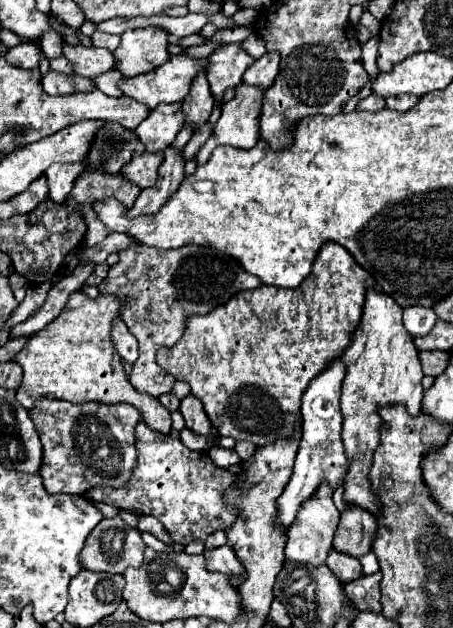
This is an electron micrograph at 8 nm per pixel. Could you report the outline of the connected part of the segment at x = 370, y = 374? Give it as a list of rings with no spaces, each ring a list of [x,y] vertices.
[[[374,289],[366,291],[366,303],[362,311],[362,321],[358,323],[350,347],[344,351],[342,361],[346,363],[346,377],[342,383],[340,409],[344,417],[344,453],[348,455],[348,479],[344,479],[344,501],[350,505],[364,507],[378,515],[380,503],[372,495],[368,471],[372,465],[372,455],[380,445],[382,419],[378,415],[380,407],[402,403],[412,415],[420,413],[420,403],[424,389],[420,385],[424,373],[418,361],[418,349],[412,343],[412,335],[404,331],[402,307],[384,293]]]

